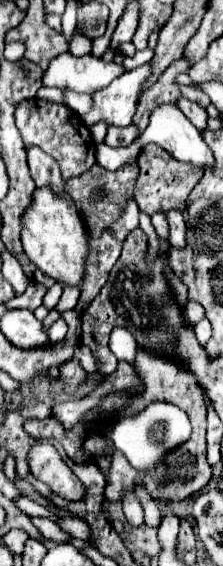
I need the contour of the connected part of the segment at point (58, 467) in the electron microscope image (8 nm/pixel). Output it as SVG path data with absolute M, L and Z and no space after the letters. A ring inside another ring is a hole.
M36 444L28 454L28 464L30 472L48 484L52 492L68 500L81 500L84 497L86 487L72 474L56 448L50 444Z

